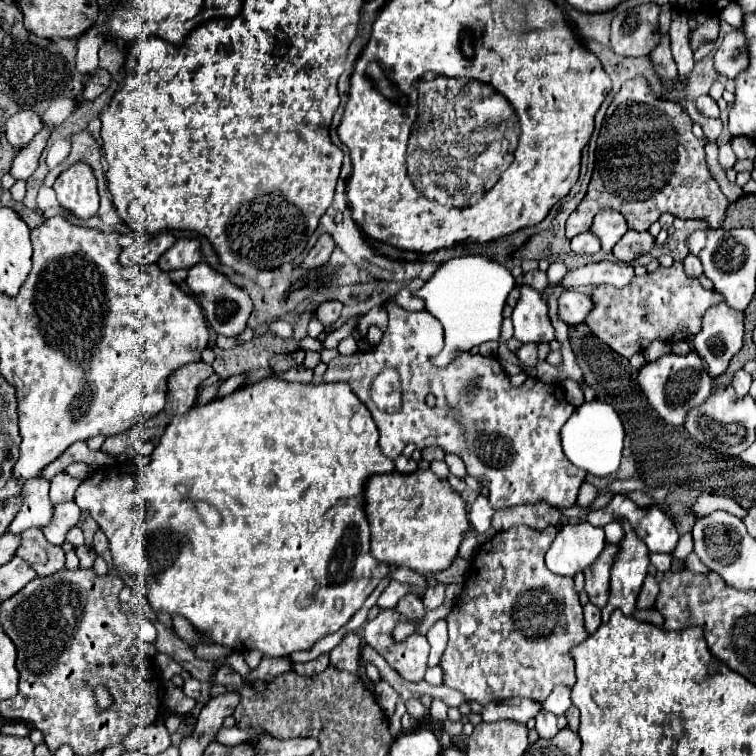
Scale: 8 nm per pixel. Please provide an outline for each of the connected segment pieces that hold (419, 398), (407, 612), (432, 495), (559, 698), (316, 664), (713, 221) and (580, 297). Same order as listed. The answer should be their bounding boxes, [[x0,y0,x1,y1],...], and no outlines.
[[324,299,586,509],[396,593,426,621],[366,469,470,575],[542,685,572,715],[294,655,330,675],[566,77,730,239],[558,289,594,325]]

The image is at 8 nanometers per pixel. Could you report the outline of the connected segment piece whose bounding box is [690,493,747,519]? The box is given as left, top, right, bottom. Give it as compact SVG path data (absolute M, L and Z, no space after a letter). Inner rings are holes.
M702 493L700 497L696 497L696 505L690 509L696 517L706 517L718 510L728 511L740 519L743 519L747 513L747 510L742 509L734 499L724 495L710 495L710 493Z

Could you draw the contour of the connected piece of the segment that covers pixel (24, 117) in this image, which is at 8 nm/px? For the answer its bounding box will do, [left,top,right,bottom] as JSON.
[6,111,44,149]

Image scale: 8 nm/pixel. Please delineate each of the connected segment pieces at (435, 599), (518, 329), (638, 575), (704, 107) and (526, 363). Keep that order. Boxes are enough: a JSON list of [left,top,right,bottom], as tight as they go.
[[424,585,446,611],[512,287,554,343],[602,521,650,623],[696,95,720,117],[516,343,538,367]]

